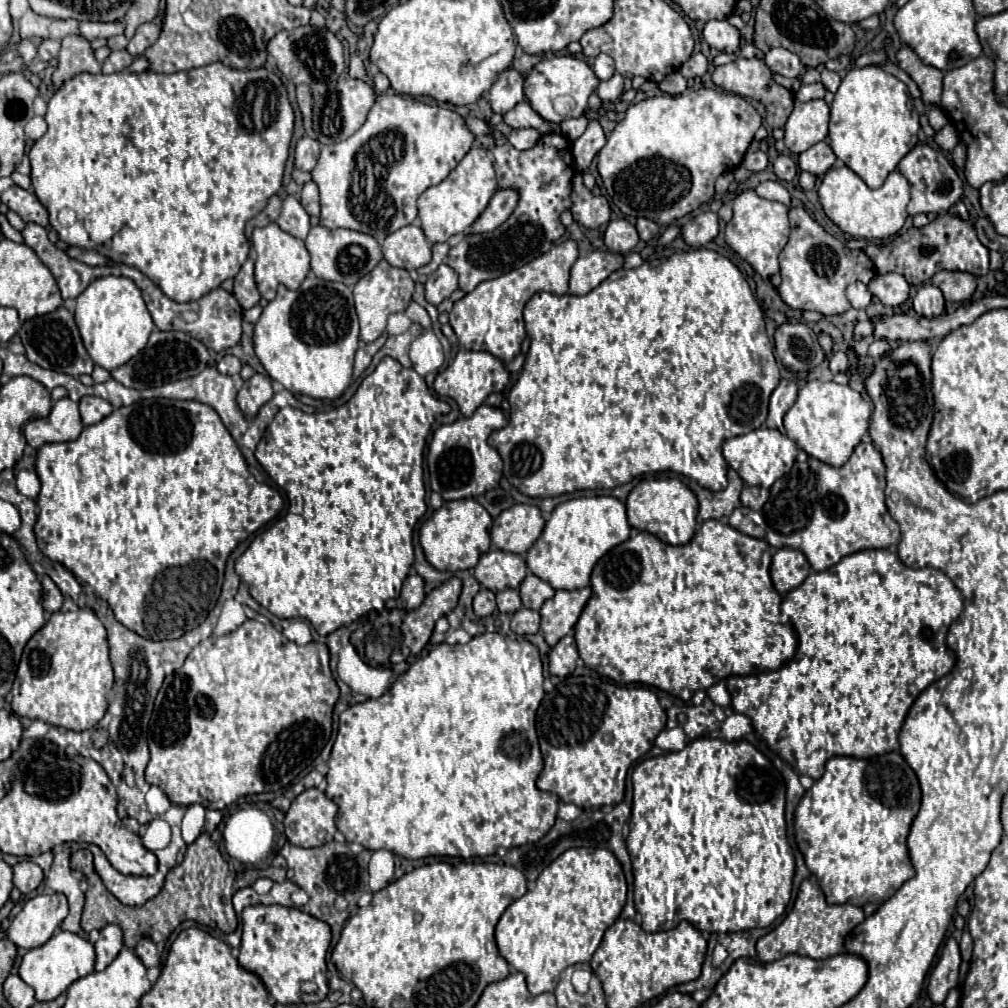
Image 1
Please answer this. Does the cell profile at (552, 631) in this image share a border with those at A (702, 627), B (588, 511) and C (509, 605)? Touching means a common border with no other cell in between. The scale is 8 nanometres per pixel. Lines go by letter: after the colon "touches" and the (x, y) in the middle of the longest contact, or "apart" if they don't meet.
A: touches (583, 608)
B: touches (572, 590)
C: apart

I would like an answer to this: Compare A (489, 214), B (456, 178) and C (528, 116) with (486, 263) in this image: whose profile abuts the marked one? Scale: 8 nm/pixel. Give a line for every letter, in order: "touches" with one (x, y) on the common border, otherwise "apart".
A: touches (506, 218)
B: touches (494, 168)
C: touches (550, 132)

